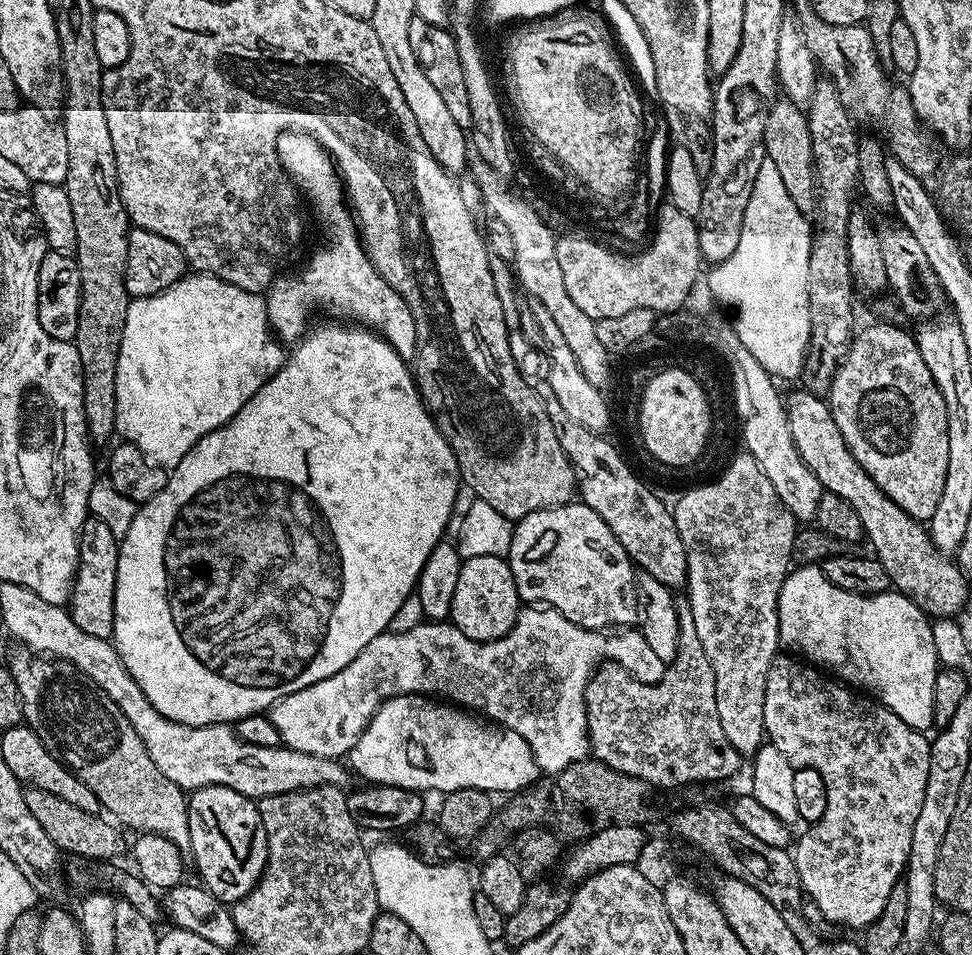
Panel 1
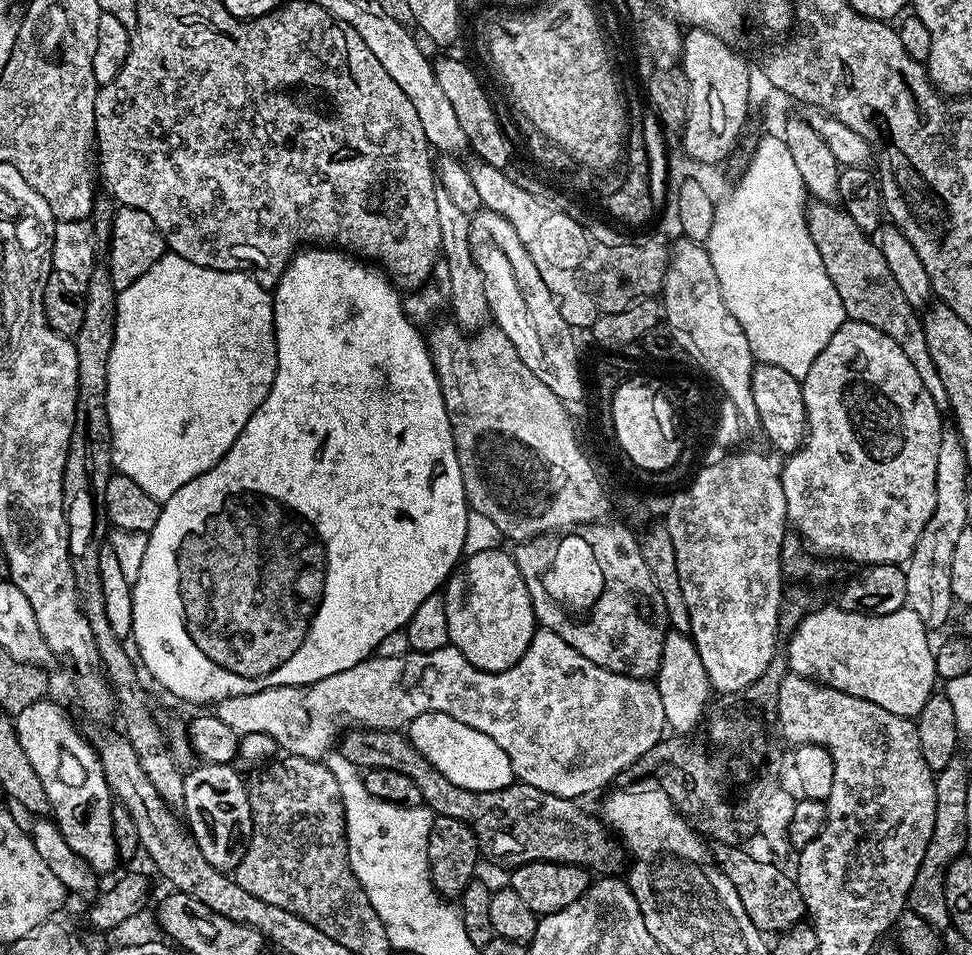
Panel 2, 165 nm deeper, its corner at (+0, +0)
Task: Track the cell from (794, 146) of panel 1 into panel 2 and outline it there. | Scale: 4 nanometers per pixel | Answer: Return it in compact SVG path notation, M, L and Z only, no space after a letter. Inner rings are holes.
M813 199L807 205L806 211L810 238L814 238L814 246L818 246L822 266L826 266L826 274L830 274L830 282L834 282L834 290L838 290L838 298L842 298L845 317L858 322L866 322L870 326L874 326L874 330L882 330L882 334L894 338L894 342L898 342L902 354L906 354L906 358L910 358L914 370L918 370L918 378L922 378L922 382L926 386L926 390L930 390L934 402L938 406L947 405L948 395L942 386L942 378L938 378L938 366L934 366L934 358L930 358L930 349L926 347L924 321L906 302L898 282L894 282L894 274L890 274L890 266L886 266L886 258L882 258L879 243L872 241L871 244L868 241L871 240L869 233L862 231L854 222L854 218L850 218L850 214L846 214L843 207L837 206L835 203Z

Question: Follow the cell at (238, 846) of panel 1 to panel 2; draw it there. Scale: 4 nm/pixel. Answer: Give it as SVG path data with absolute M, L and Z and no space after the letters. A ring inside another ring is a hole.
M200 762L197 765L184 778L183 819L196 840L202 858L206 858L210 866L222 873L235 873L246 854L248 839L252 833L252 811L245 777L240 777L232 764Z

